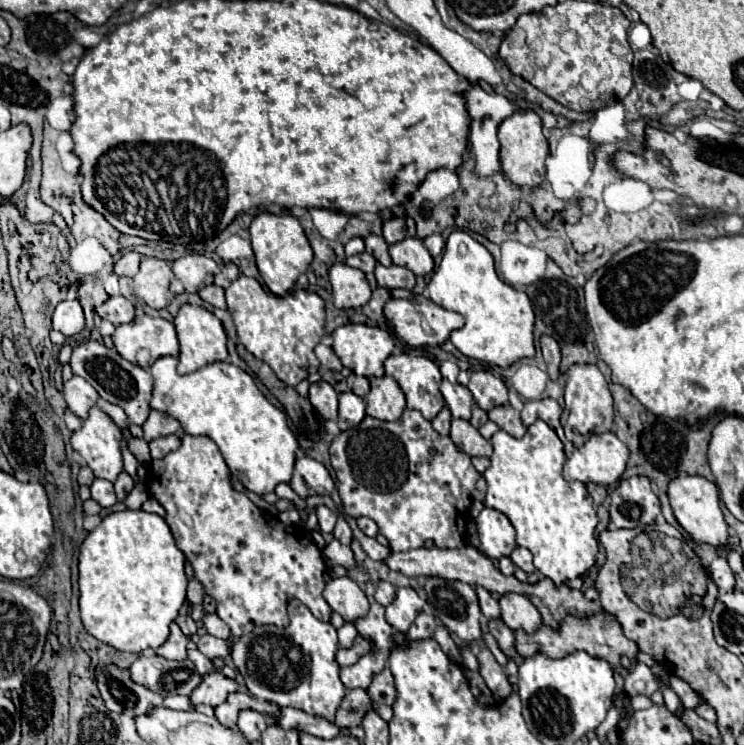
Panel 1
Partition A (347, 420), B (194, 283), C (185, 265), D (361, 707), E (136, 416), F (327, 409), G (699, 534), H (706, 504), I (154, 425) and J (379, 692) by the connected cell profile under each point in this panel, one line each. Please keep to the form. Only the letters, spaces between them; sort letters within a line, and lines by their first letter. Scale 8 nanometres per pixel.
A
B C
D
E
F
G H
I
J

